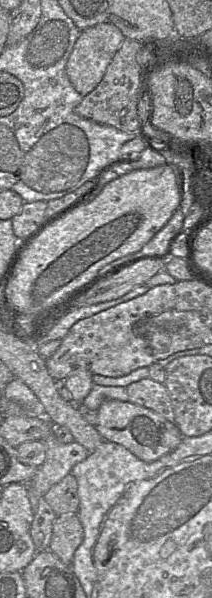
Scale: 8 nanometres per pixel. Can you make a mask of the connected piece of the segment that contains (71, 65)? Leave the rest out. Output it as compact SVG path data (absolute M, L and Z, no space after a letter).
M111 23L96 24L80 32L65 68L67 77L79 94L85 96L95 89L124 40L120 29Z

